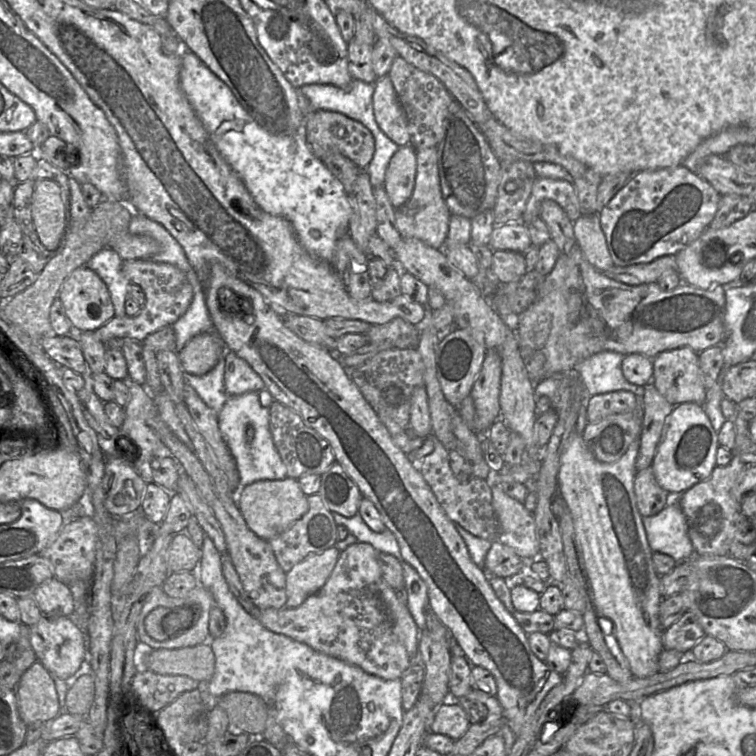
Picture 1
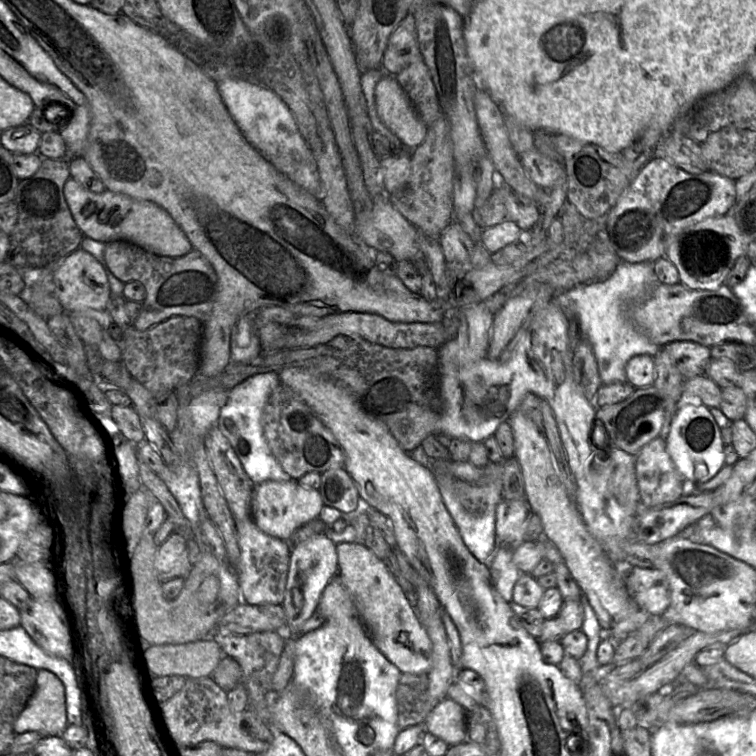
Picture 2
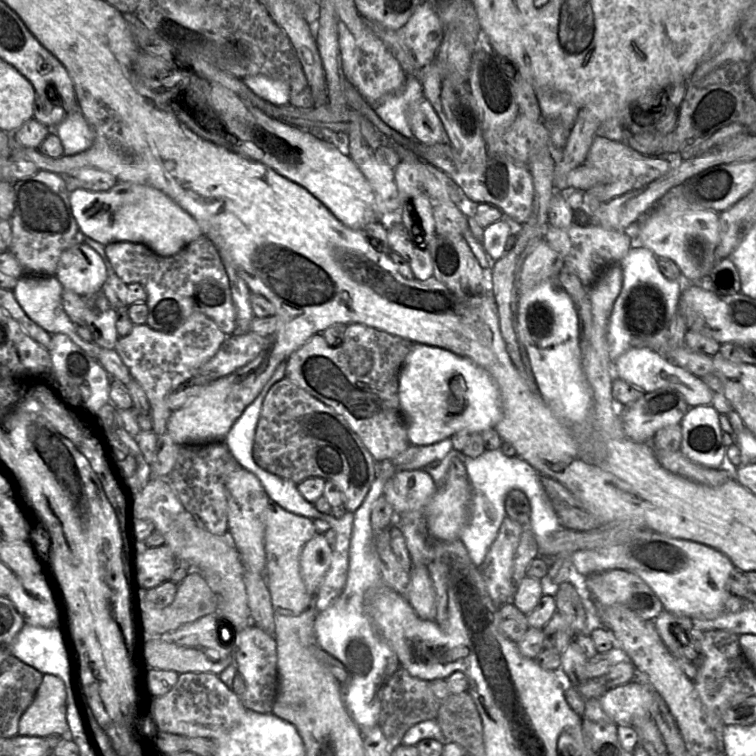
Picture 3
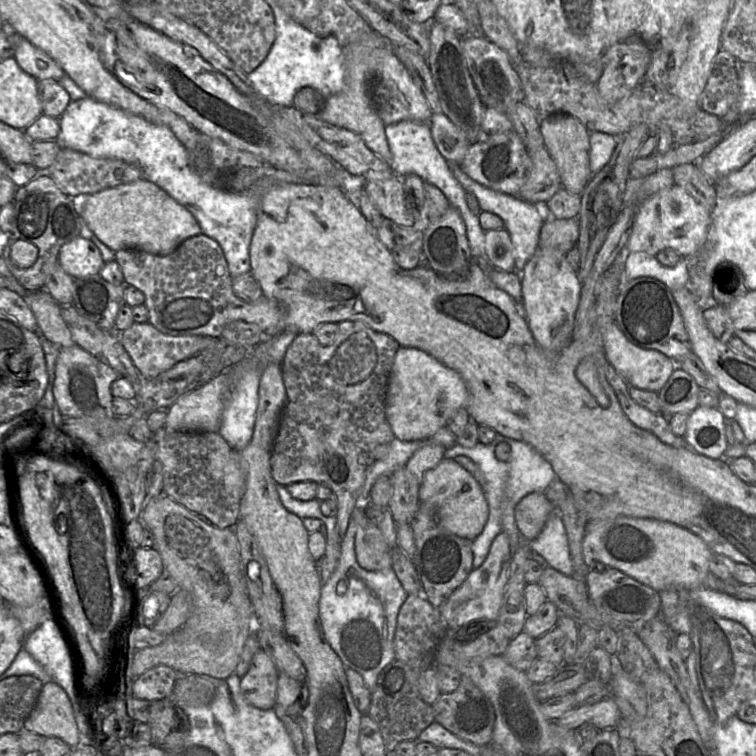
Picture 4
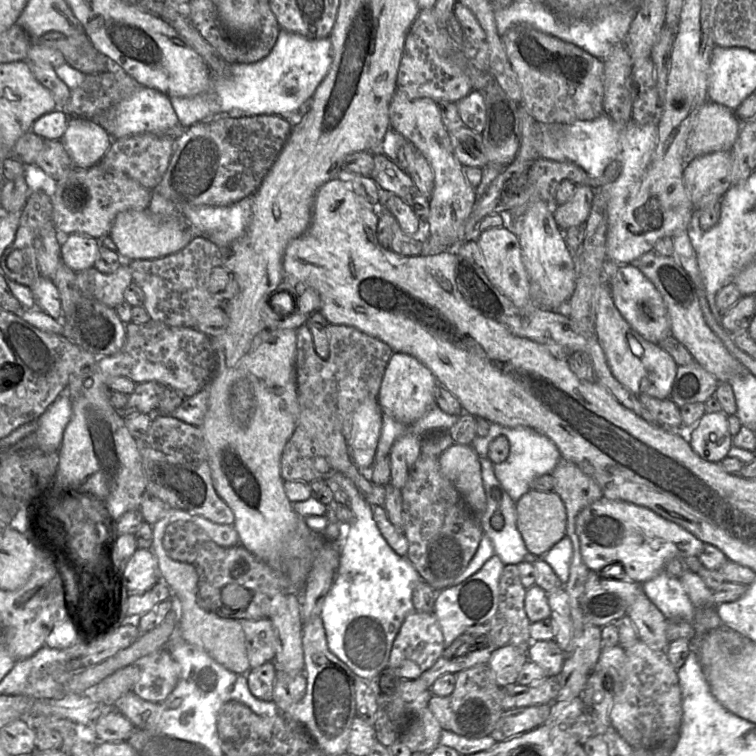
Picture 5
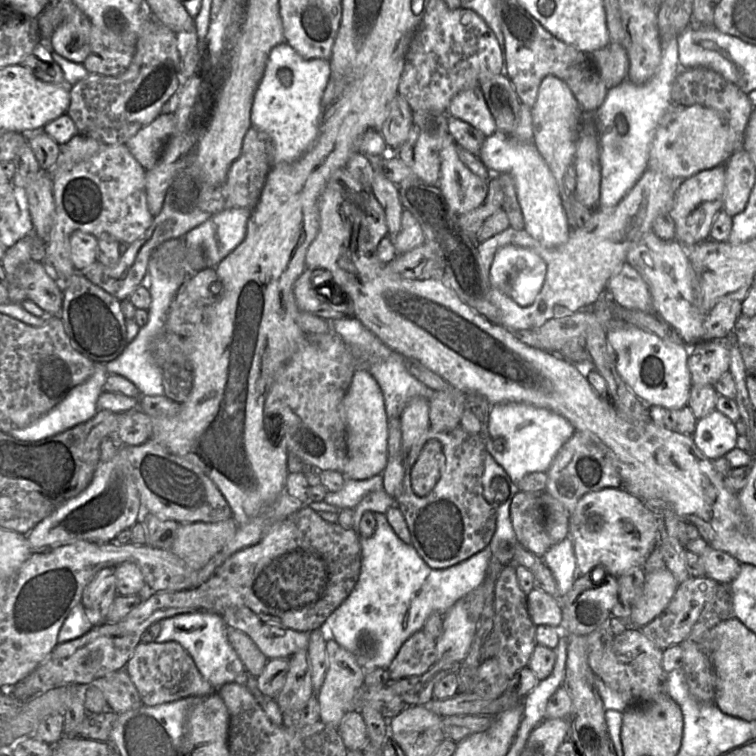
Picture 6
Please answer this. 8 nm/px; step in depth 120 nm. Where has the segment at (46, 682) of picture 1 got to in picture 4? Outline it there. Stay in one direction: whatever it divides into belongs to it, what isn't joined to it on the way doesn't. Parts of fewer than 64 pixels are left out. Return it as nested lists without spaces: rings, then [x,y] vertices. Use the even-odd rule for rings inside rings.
[[[55,682],[42,686],[36,705],[22,729],[43,737],[60,738],[72,749],[80,743],[73,705],[67,693]]]

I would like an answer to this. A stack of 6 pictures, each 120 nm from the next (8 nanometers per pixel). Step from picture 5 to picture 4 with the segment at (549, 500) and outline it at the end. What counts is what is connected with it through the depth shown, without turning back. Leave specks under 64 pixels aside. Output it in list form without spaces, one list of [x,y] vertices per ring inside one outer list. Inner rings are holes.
[[[533,492],[522,498],[515,507],[515,523],[523,539],[530,542],[538,537],[548,518],[555,512],[543,492]]]

